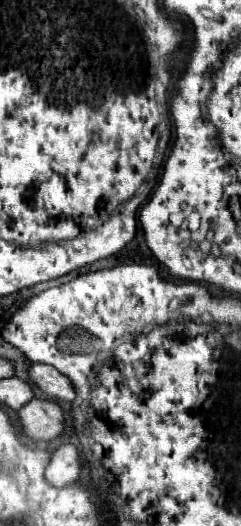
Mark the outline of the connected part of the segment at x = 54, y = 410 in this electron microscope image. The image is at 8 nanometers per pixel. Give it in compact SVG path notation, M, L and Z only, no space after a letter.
M30 400L18 412L24 432L32 440L52 440L64 432L64 410L52 400Z

